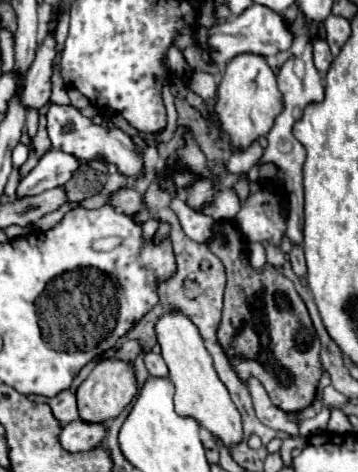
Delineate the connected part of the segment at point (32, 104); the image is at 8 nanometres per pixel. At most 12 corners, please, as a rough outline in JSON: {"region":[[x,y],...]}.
{"region":[[54,29],[36,49],[26,73],[20,103],[40,109],[48,103],[52,83]]}

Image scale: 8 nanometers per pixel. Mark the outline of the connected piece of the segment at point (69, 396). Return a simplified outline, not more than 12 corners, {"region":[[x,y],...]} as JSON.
{"region":[[62,391],[56,397],[28,395],[33,402],[52,407],[60,425],[78,419],[76,395]]}

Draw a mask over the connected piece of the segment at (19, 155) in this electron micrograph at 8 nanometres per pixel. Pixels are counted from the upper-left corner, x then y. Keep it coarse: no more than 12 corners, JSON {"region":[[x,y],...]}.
{"region":[[18,143],[12,151],[12,163],[20,169],[28,159],[28,145]]}

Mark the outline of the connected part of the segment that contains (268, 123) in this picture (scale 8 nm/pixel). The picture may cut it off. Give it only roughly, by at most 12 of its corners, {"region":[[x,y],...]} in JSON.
{"region":[[264,57],[228,63],[214,113],[232,151],[268,135],[282,97]]}

